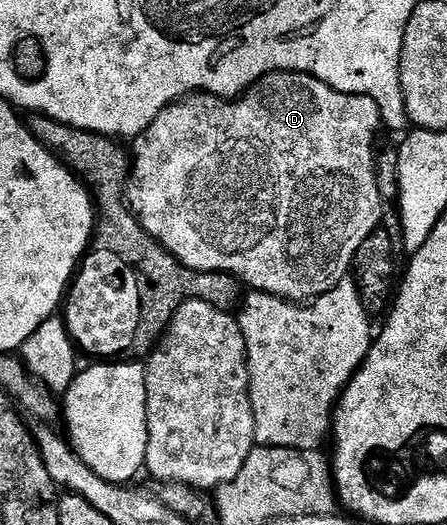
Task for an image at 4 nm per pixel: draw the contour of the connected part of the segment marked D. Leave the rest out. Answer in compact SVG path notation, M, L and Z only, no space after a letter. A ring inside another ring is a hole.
M275 70L259 79L234 100L202 92L188 94L186 98L166 106L149 124L149 128L145 128L145 132L141 132L133 140L125 195L130 213L139 217L146 233L157 239L180 264L191 270L232 274L241 280L244 287L261 294L272 294L274 298L283 298L287 302L311 304L322 300L325 292L337 288L337 284L341 284L352 273L357 248L365 244L365 240L374 230L380 229L385 203L377 188L375 175L375 133L378 132L383 118L384 111L379 109L370 94L342 94L329 88L329 84L317 80L312 74L302 74L296 70Z

